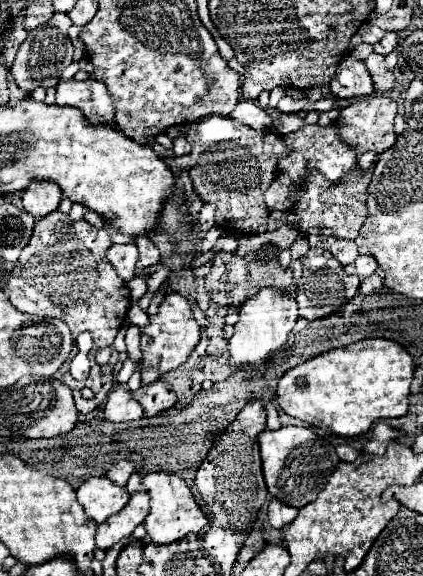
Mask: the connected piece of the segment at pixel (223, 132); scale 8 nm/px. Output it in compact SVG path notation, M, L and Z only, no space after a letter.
M206 116L198 122L186 124L186 140L190 142L192 152L176 158L176 166L190 172L194 190L204 204L218 206L216 226L226 230L244 230L244 234L266 232L268 210L262 194L274 180L278 162L288 154L284 138L280 134L276 136L272 130L252 130L228 116Z

